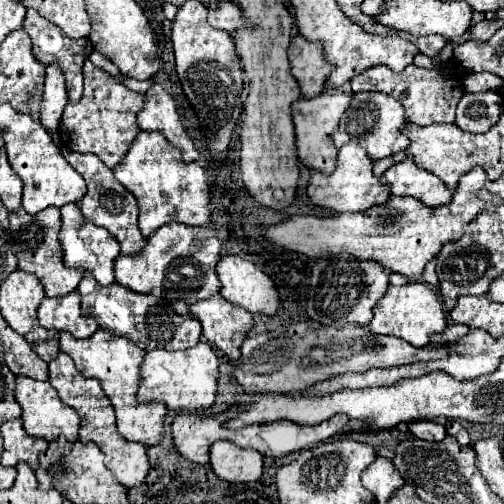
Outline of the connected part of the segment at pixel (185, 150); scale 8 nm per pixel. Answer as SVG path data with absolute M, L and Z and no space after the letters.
M154 83L146 91L146 101L142 113L138 115L138 125L142 131L162 133L168 139L168 143L182 153L182 161L198 159L198 151L180 123L180 115L174 107L174 99L158 83Z

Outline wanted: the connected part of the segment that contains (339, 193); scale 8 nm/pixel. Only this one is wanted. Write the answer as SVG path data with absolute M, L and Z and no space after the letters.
M346 143L338 151L334 173L330 175L316 173L316 171L312 173L310 185L308 185L308 197L314 205L328 207L338 213L344 213L344 211L362 213L374 205L382 205L390 197L390 193L388 193L388 185L382 185L380 177L376 179L376 175L372 173L372 161L368 161L368 155L364 153L364 149L358 143Z

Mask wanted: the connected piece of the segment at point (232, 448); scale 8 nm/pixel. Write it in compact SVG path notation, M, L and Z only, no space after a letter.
M216 441L210 447L210 465L220 479L230 483L250 483L262 477L262 455L232 441Z

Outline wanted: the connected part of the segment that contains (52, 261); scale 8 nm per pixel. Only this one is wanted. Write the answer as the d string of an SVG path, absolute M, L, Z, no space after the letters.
M20 207L20 209L10 213L10 231L12 231L12 253L18 259L18 269L36 275L48 297L64 297L64 293L76 291L84 271L68 269L62 261L62 249L58 243L60 209L48 207L36 215L28 215Z

